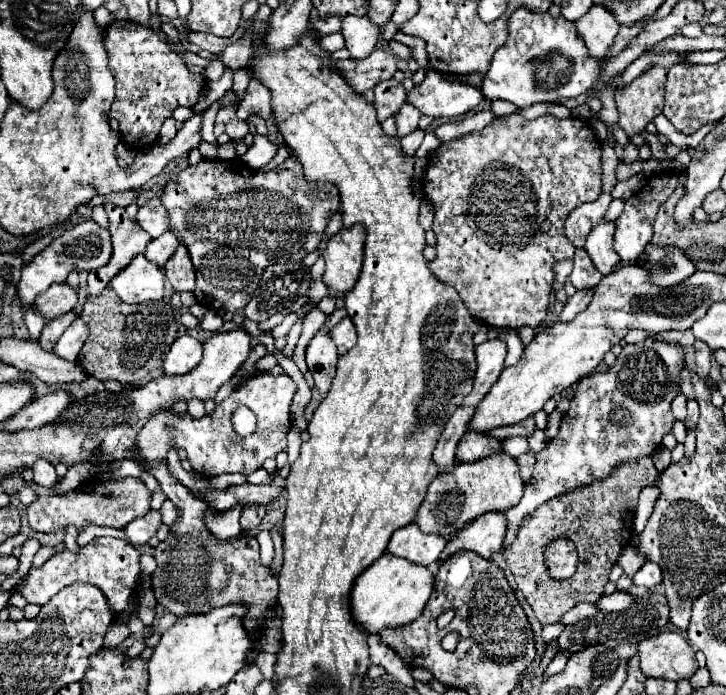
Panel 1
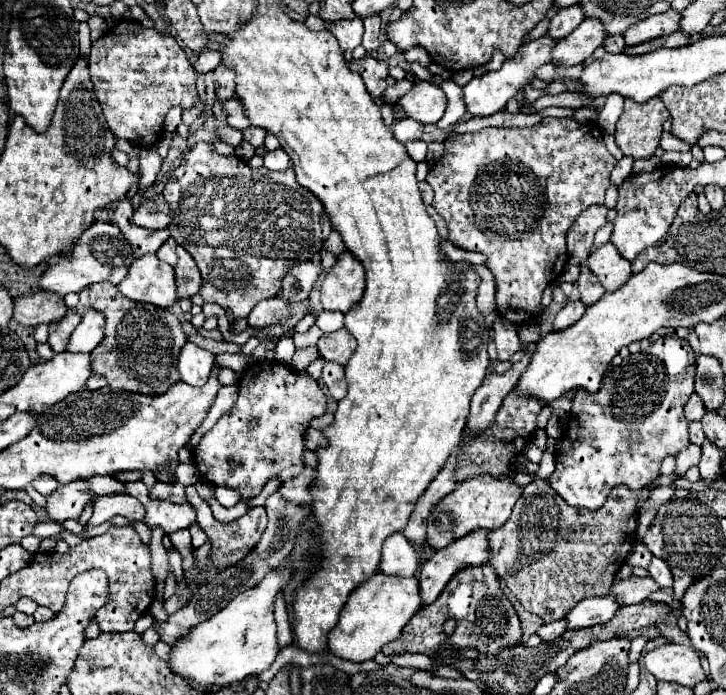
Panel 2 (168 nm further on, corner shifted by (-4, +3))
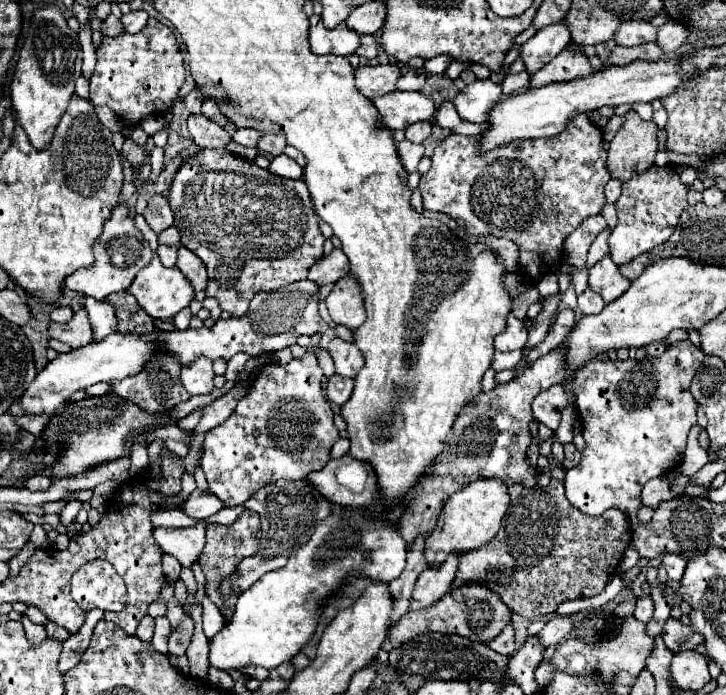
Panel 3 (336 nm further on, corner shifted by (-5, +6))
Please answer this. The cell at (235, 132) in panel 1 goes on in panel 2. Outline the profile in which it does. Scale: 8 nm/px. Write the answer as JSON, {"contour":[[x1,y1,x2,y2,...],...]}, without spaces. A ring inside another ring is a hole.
{"contour":[[249,125,247,129,243,129,243,139,249,141,253,147,261,147,263,141,265,141,265,129]]}

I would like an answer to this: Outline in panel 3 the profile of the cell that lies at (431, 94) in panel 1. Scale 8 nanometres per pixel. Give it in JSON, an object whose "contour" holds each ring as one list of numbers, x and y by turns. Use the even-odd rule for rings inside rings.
{"contour":[[394,92,374,98,374,106,380,112,378,126,388,130,404,130,418,120,430,120,434,114,434,102,422,92]]}

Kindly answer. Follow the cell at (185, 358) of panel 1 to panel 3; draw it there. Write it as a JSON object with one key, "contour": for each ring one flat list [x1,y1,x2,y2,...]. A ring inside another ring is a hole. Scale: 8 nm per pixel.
{"contour":[[198,358,198,362,194,362,194,366,182,368,180,380,192,396,194,394,210,394,214,390,212,362,206,362,204,358]]}

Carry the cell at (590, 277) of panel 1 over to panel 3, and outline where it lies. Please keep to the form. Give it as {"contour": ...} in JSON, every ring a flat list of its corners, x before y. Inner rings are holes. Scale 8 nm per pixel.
{"contour":[[590,288,578,296,578,308,582,310,582,314,598,314,604,308,604,300,600,294,592,292]]}

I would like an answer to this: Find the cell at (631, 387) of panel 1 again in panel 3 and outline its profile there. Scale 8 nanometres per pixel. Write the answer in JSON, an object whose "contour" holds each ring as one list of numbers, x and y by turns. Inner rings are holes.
{"contour":[[690,340,678,342,672,348,668,348,662,356,650,358,646,356,644,360,590,360,586,366,578,368,574,374,574,396,576,396,576,406,578,414,584,426,584,440,586,440,586,450,582,452,582,460,576,468,566,470,564,486,566,486,566,498,568,502,578,508,580,512,588,516,600,516,602,512,610,508,622,510,632,528,640,524,636,518,638,508,640,508,640,492,642,486,658,478,662,474,672,472,676,466,682,464,678,460,684,454,686,448,686,438,690,428,696,424,696,400,690,394,690,382,700,368,704,360,704,354,698,346,694,346]]}

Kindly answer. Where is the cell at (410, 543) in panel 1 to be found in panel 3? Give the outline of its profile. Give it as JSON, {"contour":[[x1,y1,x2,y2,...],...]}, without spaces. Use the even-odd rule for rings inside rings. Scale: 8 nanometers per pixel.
{"contour":[[356,508,350,512,332,512,328,518,318,522,310,540,288,558,288,564,284,568,264,574,258,582,254,582,254,586,250,586,250,590,244,590,238,596,232,620,220,630,220,634,214,636,210,644,210,664,220,670,242,668,248,664,270,670,286,660,292,660,302,650,302,646,310,642,312,634,316,632,322,606,334,592,340,590,342,584,348,584,348,580,354,576,366,576,370,580,382,578,382,582,392,582,402,574,404,564,406,544,402,542,402,536,394,526,388,526,380,520,368,522]]}

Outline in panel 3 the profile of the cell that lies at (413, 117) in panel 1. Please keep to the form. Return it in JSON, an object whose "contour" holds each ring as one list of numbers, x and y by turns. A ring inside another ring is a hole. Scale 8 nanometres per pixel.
{"contour":[[424,120,424,122,410,124,404,132,406,132,406,140,410,140,410,142,424,142,430,136,430,130,432,130,432,124,428,120]]}

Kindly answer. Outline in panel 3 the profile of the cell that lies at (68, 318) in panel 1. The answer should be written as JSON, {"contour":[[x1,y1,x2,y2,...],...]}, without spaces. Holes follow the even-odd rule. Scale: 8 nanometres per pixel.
{"contour":[[82,308,74,314,74,318,66,324,58,324,58,322,50,322,50,328,48,328,50,336,64,342,64,344,70,344,72,348,82,348,86,344,90,344,94,340,94,330,88,322,88,312]]}

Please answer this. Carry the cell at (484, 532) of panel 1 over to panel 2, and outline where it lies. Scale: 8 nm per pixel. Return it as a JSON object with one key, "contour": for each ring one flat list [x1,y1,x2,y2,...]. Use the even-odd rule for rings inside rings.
{"contour":[[475,529,473,533,453,541,453,545,439,549,425,561,419,573,423,605,429,605,439,597,443,587,449,583,449,577,453,577,457,569,463,569,465,565,483,565,491,559,487,535,487,529]]}

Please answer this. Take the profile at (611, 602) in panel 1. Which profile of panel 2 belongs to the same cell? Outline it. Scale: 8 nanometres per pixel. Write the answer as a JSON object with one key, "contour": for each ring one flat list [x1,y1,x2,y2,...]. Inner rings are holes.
{"contour":[[603,595,603,597,589,597,581,603,575,605,567,613,567,629,581,629,597,623,609,621,615,611,621,607,621,603,613,595]]}

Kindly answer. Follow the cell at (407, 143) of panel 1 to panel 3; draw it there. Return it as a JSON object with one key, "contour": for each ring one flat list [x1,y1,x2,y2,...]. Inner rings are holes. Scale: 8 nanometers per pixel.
{"contour":[[402,140,398,144,398,156,400,156,400,162,402,162,404,170,410,174,410,172,416,170,418,162,422,160,424,146,422,144,412,144,410,140]]}

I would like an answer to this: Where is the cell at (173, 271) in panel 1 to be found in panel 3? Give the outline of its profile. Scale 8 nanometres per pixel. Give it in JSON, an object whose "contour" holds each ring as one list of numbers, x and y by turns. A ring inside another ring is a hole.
{"contour":[[180,246,178,248,178,262,176,262,176,266,192,282,194,290,206,290,206,284,208,284,206,266,202,264,202,260,194,252,190,252,188,248]]}

